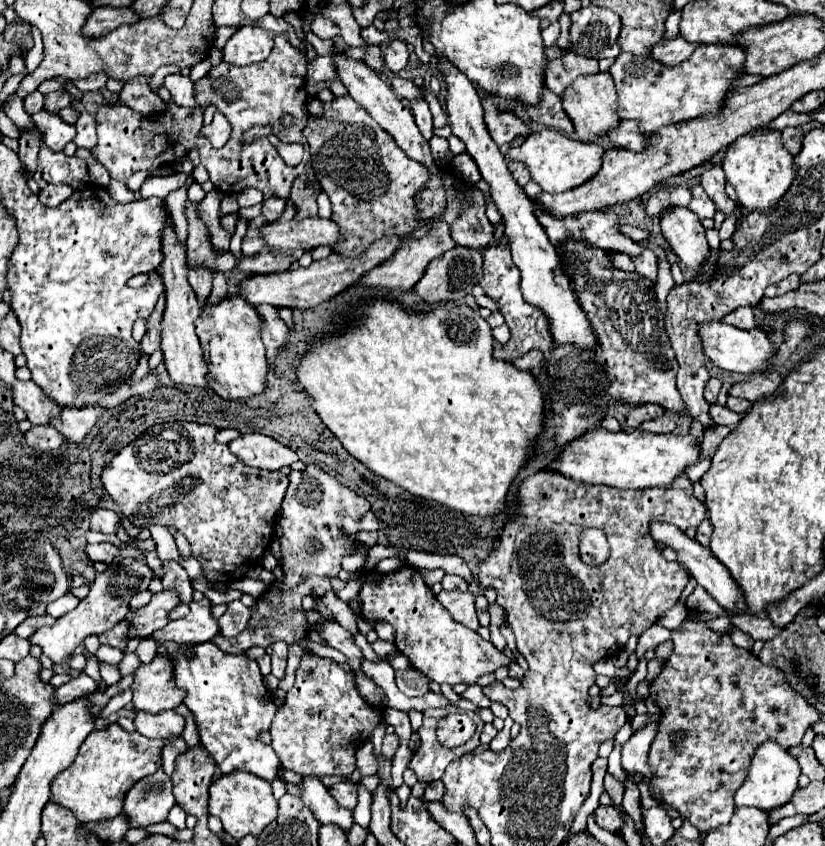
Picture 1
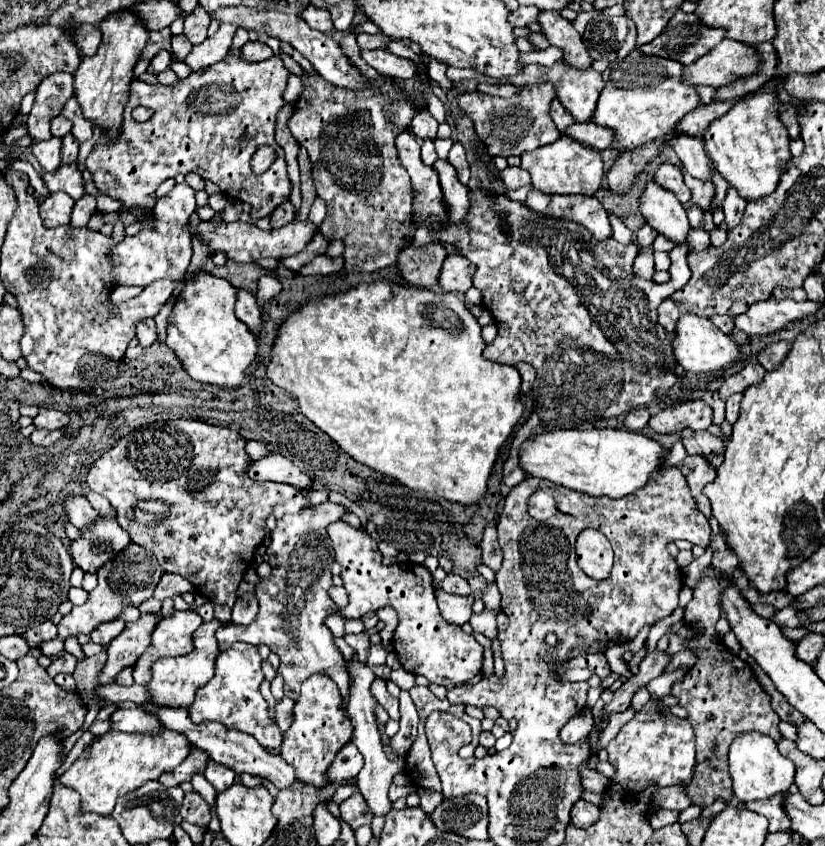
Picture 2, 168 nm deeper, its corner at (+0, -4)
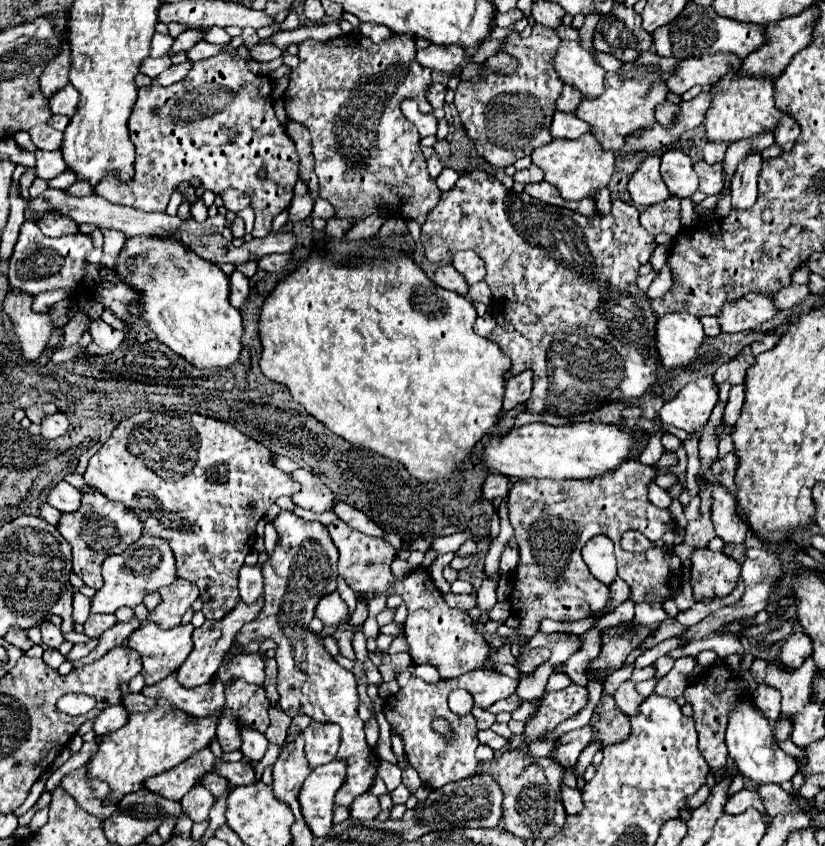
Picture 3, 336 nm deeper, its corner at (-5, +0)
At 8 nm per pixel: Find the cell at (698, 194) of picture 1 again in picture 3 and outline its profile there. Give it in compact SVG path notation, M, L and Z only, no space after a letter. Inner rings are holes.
M704 160L694 164L694 170L700 178L700 190L704 194L720 194L724 188L724 164L706 164Z

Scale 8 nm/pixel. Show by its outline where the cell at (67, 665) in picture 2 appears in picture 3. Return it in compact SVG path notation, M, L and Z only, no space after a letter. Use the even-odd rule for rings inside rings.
M94 638L94 640L90 640L90 642L86 644L75 644L65 658L74 662L84 656L87 656L90 652L92 652L92 650L94 650L94 648L96 648L96 646L98 646L98 640L96 640L96 638Z

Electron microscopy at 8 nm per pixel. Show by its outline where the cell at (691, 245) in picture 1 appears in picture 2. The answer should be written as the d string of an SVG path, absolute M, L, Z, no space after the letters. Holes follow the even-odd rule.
M649 182L641 196L641 214L647 224L659 234L667 236L675 244L687 244L687 234L691 224L687 220L687 210L669 190L661 190L655 182Z

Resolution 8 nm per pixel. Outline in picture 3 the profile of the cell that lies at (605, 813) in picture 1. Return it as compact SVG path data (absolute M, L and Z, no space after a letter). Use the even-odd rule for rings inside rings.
M564 786L562 788L562 804L568 814L578 814L582 810L582 796L578 790Z

